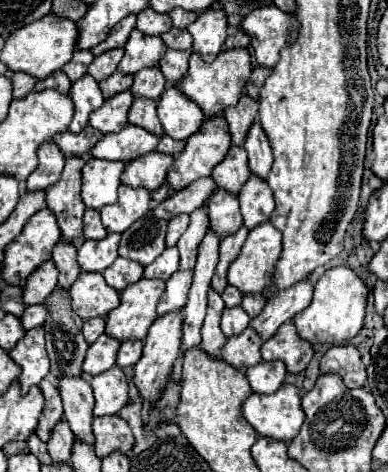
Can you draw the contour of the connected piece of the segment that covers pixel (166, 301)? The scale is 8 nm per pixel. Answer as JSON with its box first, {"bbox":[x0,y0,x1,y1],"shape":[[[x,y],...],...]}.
{"bbox":[157,270,193,316],"shape":[[[177,270],[169,280],[161,304],[157,306],[157,314],[163,316],[173,310],[181,310],[187,302],[187,292],[193,282],[193,270]]]}

